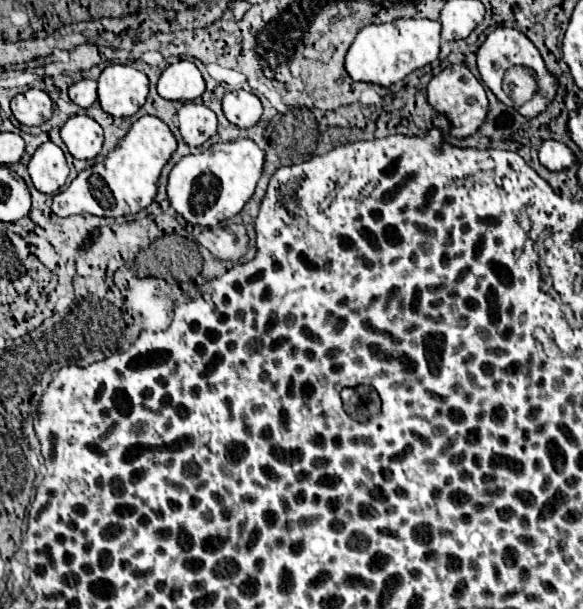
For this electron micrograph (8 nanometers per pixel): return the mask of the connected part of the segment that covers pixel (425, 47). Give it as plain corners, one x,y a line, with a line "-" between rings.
394,20
362,28
346,54
346,70
352,80
392,86
410,72
432,64
440,52
440,22
432,20

